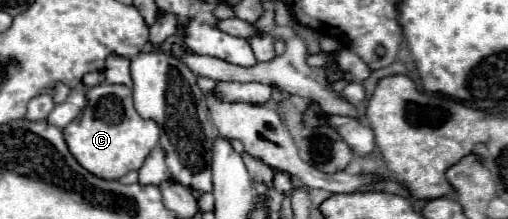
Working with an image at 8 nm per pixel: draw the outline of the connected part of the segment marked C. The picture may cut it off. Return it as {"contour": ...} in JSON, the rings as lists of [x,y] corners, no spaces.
{"contour":[[[97,84],[87,90],[87,106],[83,116],[73,120],[65,130],[65,142],[71,154],[91,174],[99,178],[121,178],[129,170],[139,170],[147,154],[159,144],[159,126],[145,120],[133,108],[133,90],[123,84]]]}

